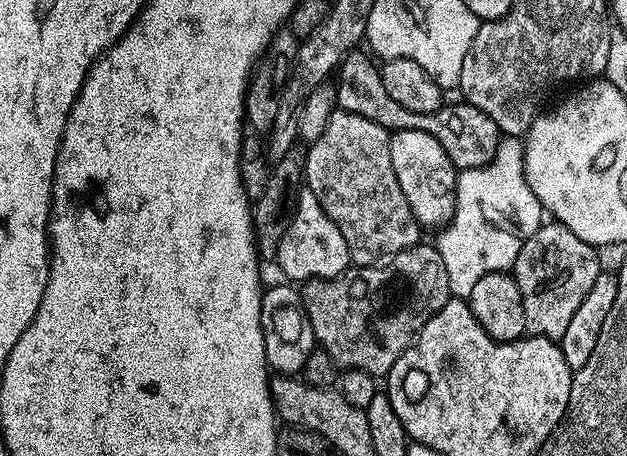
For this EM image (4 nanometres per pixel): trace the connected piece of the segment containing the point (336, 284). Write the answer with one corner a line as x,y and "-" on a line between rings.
418,243
412,245
409,249
404,249
398,253
394,253
392,257
382,260
380,263
372,265
362,265
360,267
350,267
337,277
317,277
314,281
306,281
300,286
301,302
305,308
307,319
311,323
311,331
313,332
313,340
323,351
327,351
327,355
331,355
331,359
342,370
358,369
359,371
367,371
374,375
388,374
391,366
396,363
402,355
408,351
421,328
431,320
451,299
449,292
449,284
447,283
447,267
443,267
443,255
439,255
439,251
432,244

